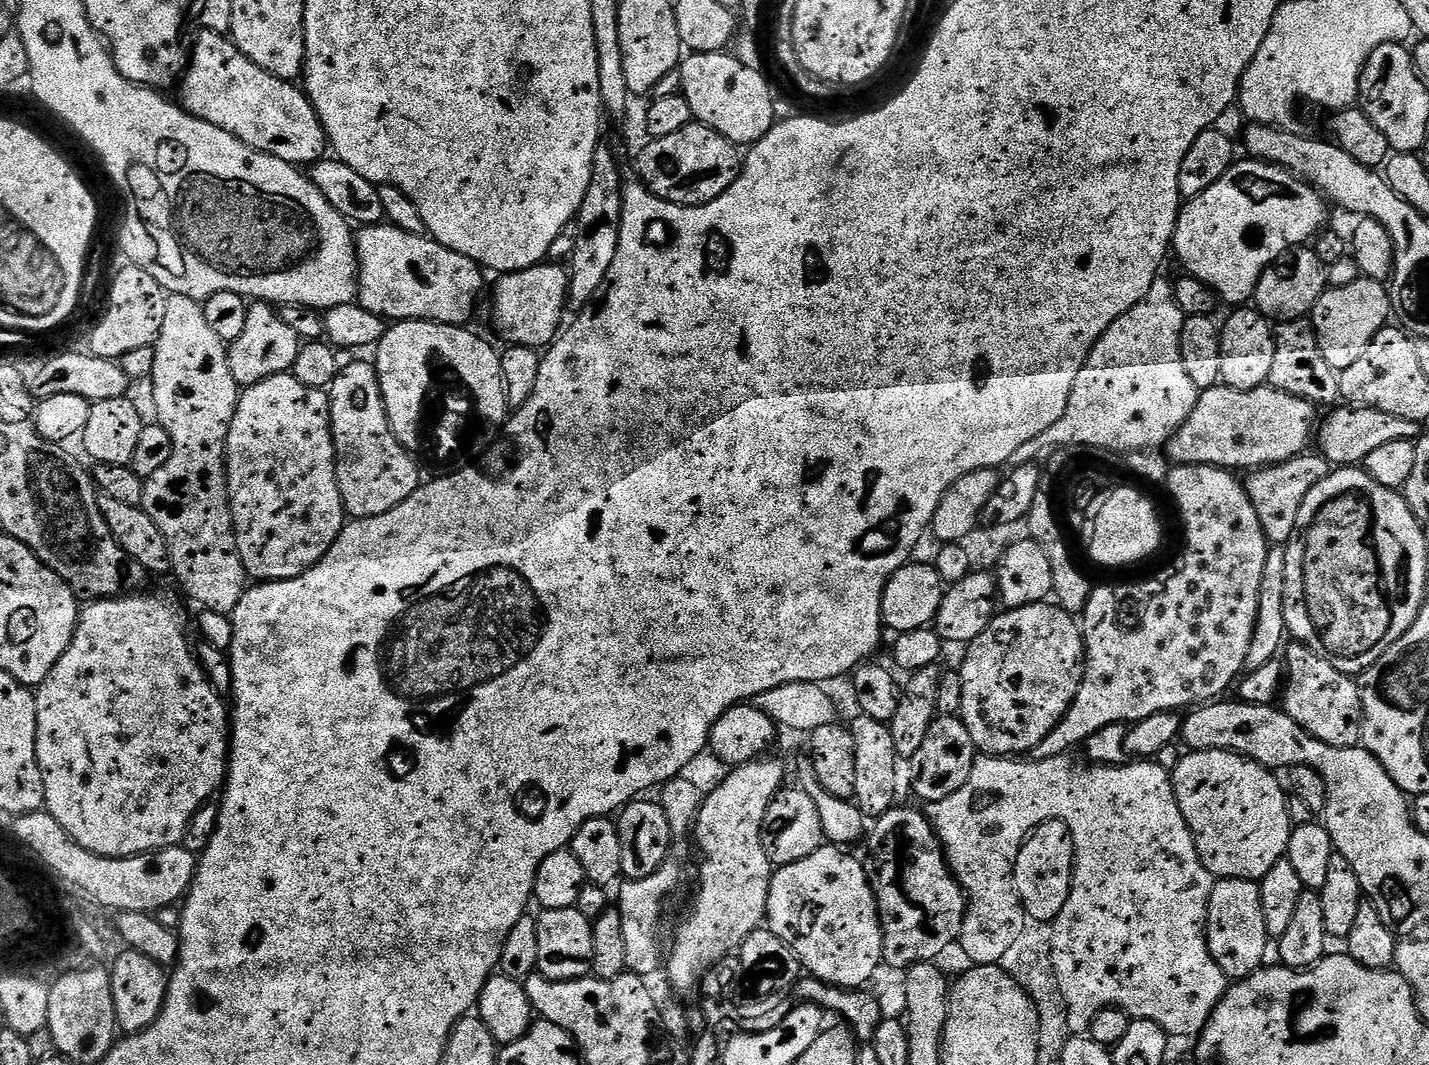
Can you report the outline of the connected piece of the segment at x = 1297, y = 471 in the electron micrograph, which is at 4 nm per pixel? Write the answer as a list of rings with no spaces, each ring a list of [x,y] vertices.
[[[1305,454],[1295,456],[1294,459],[1281,464],[1271,464],[1269,468],[1257,468],[1247,473],[1248,480],[1243,481],[1243,486],[1248,491],[1250,502],[1254,502],[1258,522],[1262,522],[1262,530],[1269,545],[1287,545],[1294,534],[1294,526],[1298,522],[1298,510],[1302,510],[1302,502],[1306,502],[1310,490],[1314,490],[1318,482],[1322,482],[1333,471],[1333,465],[1329,464],[1324,456]]]

